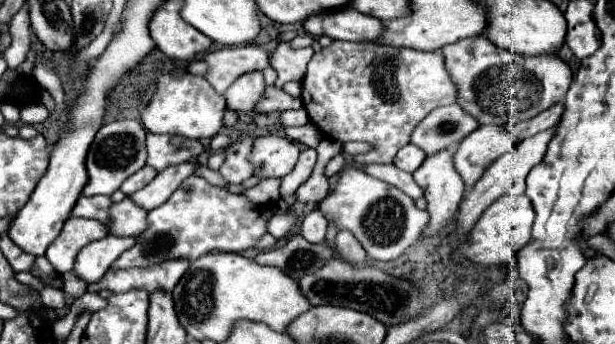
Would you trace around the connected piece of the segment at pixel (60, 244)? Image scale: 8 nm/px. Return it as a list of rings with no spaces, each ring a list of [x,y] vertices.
[[[71,217],[59,237],[49,245],[47,249],[47,259],[51,265],[57,269],[57,273],[65,273],[73,269],[73,263],[81,251],[81,247],[89,245],[91,241],[103,239],[109,235],[107,225],[97,223],[93,219],[83,219],[83,217]]]

